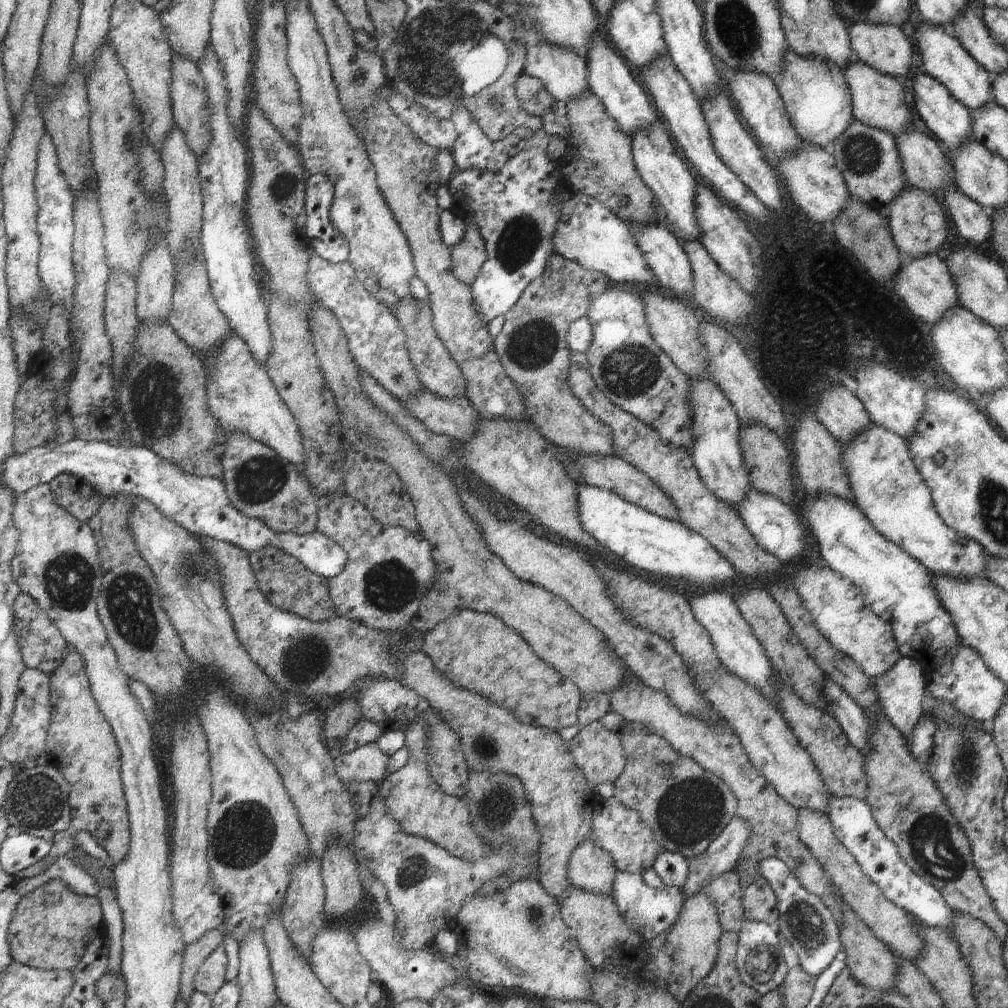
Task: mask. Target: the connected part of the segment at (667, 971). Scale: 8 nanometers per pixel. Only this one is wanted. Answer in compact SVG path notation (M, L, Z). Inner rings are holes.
M702 891L693 894L684 901L676 922L649 943L647 951L650 954L650 962L646 964L646 968L654 976L664 974L662 980L667 990L672 993L678 1004L682 1004L688 993L704 977L707 978L711 968L715 965L722 933L713 900Z

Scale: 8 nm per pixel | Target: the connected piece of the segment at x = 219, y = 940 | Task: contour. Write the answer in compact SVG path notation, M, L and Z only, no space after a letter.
M223 925L204 933L195 943L185 947L179 989L183 1002L194 992L194 979L198 969L218 945L223 944Z

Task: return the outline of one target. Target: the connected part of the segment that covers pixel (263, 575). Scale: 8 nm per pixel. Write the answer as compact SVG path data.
M266 547L249 553L249 563L260 590L276 608L314 622L322 622L336 615L328 594L329 580L306 568L297 558L286 554L283 550Z

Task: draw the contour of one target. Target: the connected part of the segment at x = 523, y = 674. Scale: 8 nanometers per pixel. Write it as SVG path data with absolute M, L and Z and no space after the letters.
M462 609L457 613L445 618L439 622L432 630L424 634L423 653L430 657L433 665L457 687L468 689L470 692L483 696L486 700L492 701L495 705L505 708L512 713L520 722L524 724L533 724L539 727L549 727L553 731L569 727L577 723L577 715L579 712L579 704L582 700L579 688L563 674L560 674L555 668L552 668L547 662L544 662L532 649L531 646L520 636L513 628L510 628L504 621L496 615L490 613L479 613L470 609Z

